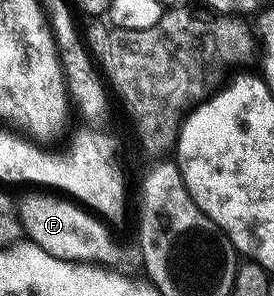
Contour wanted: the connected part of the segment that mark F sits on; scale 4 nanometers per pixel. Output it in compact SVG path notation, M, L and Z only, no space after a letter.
M28 192L18 202L19 229L42 252L71 262L112 264L120 254L120 246L112 239L109 227L95 213L56 192Z

